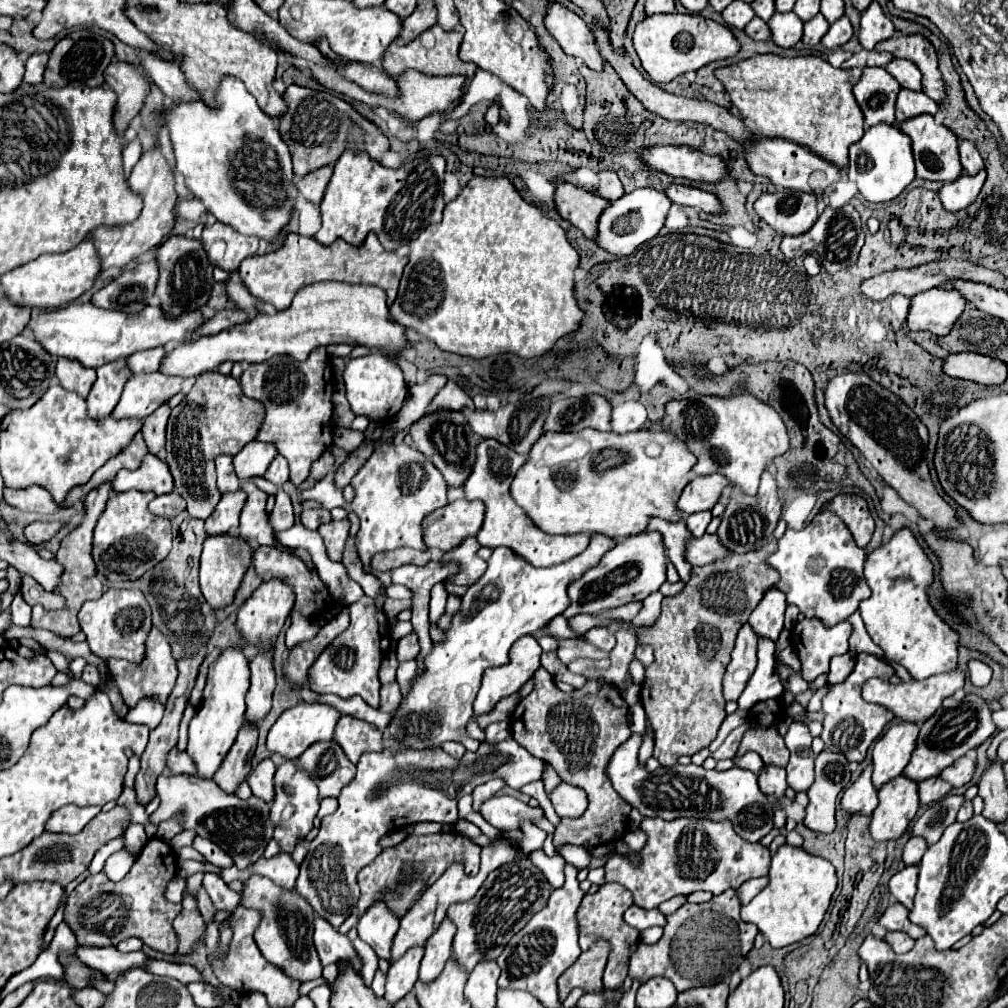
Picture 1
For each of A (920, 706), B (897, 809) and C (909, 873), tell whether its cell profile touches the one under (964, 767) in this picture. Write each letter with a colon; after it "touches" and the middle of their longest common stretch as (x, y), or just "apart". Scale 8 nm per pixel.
A: apart
B: apart
C: apart

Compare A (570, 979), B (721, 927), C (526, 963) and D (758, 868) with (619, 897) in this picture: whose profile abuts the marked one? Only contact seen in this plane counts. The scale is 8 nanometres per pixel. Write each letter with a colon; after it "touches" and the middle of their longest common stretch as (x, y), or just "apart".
A: touches (607, 957)
B: touches (629, 959)
C: touches (577, 925)
D: touches (625, 888)

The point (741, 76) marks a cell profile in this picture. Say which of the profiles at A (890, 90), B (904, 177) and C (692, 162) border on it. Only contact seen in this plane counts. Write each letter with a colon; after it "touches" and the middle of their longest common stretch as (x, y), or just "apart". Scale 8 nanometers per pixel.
A: touches (857, 102)
B: touches (850, 146)
C: apart

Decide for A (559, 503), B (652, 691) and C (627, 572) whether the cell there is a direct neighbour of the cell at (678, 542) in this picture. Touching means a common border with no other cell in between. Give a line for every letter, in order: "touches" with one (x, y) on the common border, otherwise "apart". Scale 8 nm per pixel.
A: touches (662, 518)
B: touches (689, 574)
C: touches (662, 540)

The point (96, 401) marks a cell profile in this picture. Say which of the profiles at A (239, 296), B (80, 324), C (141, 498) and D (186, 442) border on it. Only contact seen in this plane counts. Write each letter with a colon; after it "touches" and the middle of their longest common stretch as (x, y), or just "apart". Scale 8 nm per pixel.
A: apart
B: touches (111, 361)
C: apart
D: apart

